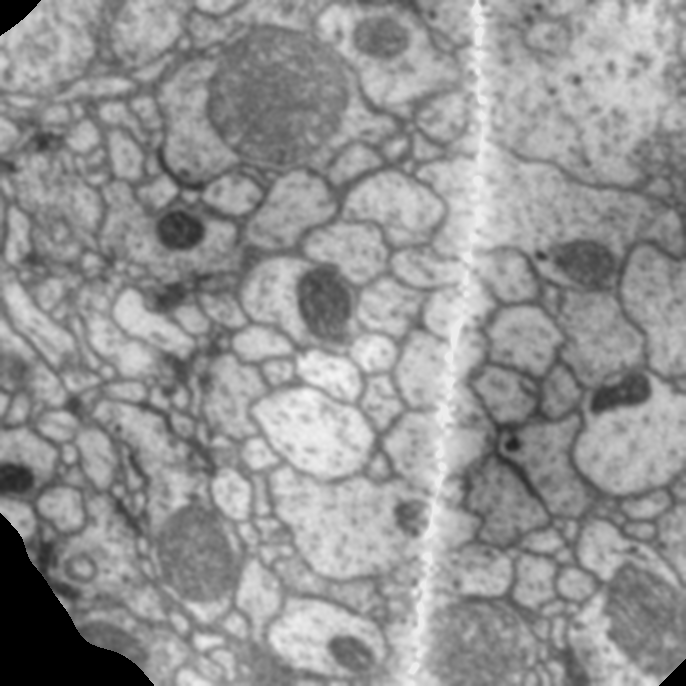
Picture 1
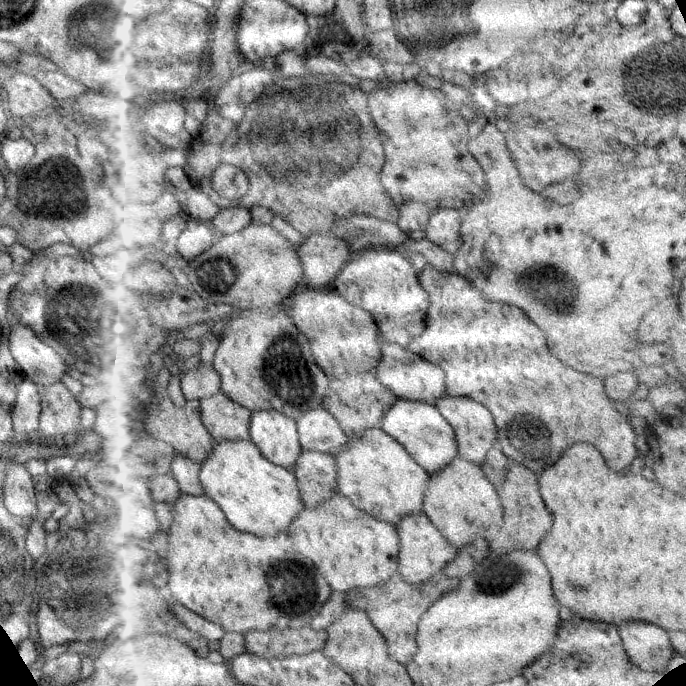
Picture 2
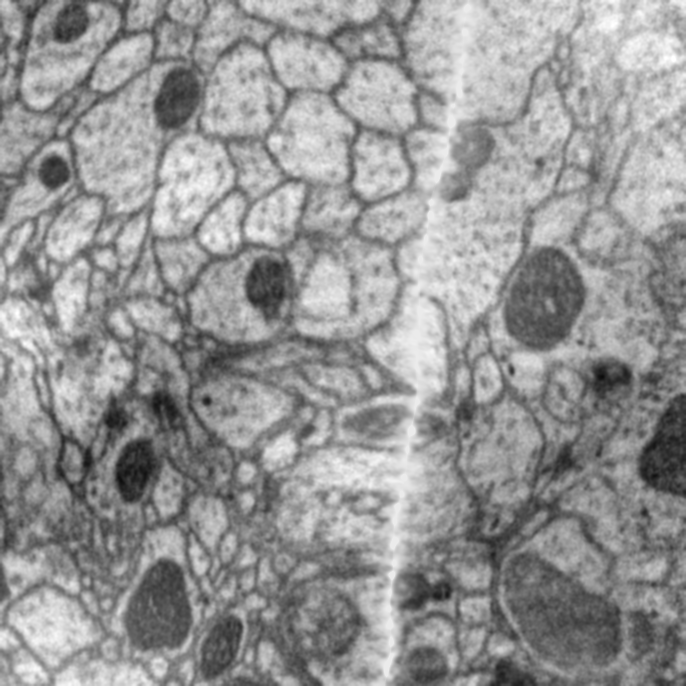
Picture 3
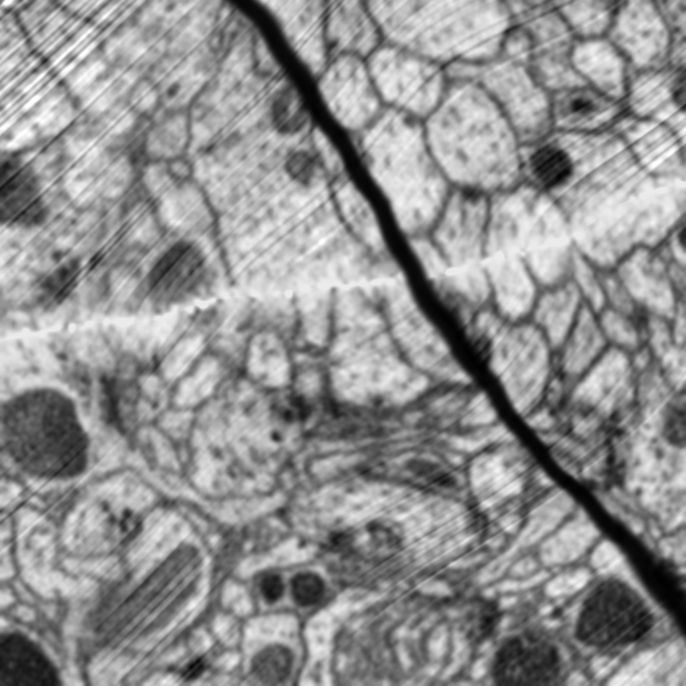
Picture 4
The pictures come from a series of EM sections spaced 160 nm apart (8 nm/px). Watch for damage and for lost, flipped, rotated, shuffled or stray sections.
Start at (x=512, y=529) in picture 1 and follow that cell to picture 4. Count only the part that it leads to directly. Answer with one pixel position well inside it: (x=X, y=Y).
(x=546, y=25)

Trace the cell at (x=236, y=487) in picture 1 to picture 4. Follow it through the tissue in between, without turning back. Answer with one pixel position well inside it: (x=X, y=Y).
(x=643, y=273)

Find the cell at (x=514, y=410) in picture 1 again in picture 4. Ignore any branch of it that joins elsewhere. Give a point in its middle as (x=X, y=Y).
(x=411, y=82)

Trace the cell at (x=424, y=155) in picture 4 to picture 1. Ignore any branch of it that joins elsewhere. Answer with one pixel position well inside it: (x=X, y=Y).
(x=429, y=376)

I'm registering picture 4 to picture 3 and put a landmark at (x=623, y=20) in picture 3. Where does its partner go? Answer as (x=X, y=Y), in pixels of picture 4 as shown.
(x=156, y=22)

